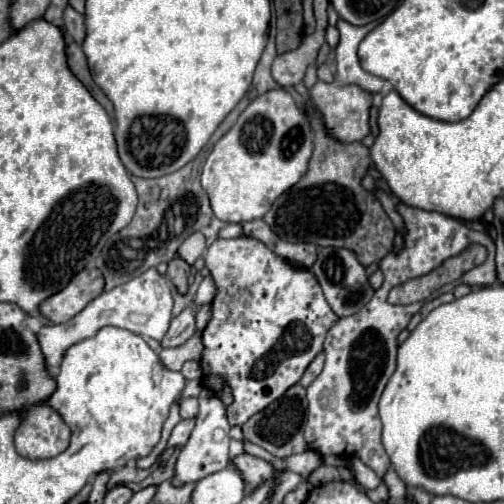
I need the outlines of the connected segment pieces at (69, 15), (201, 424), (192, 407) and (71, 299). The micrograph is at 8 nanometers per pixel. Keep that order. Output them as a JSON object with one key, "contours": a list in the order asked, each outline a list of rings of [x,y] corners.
{"contours":[[[[67,6],[63,20],[65,20],[65,30],[73,36],[75,42],[81,44],[83,38],[85,38],[85,18],[83,18],[83,14],[79,14],[75,8]]],[[[203,388],[203,392],[199,394],[199,416],[197,416],[189,442],[183,446],[183,450],[177,458],[173,484],[179,486],[185,482],[197,482],[213,472],[227,468],[227,464],[229,464],[229,428],[231,426],[227,422],[225,410],[227,410],[227,406],[223,404],[223,400],[217,394],[213,394],[213,390]]],[[[183,398],[181,400],[181,416],[195,418],[197,416],[197,398]]],[[[87,268],[81,274],[77,274],[65,286],[65,290],[47,298],[41,304],[41,314],[53,324],[63,324],[77,312],[81,312],[95,296],[99,296],[103,284],[103,274],[97,268]]]]}

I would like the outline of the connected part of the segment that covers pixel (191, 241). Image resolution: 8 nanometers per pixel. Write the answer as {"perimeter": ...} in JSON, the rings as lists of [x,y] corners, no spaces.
{"perimeter":[[[191,234],[181,246],[179,246],[179,254],[189,262],[193,264],[205,250],[205,236],[203,234]]]}

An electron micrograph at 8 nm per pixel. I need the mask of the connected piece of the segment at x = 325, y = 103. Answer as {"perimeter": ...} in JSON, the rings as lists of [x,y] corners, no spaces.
{"perimeter":[[[317,80],[317,84],[311,88],[311,98],[319,112],[323,114],[325,126],[329,128],[331,136],[341,142],[357,142],[363,140],[369,134],[369,110],[373,106],[373,94],[367,90],[361,90],[359,86],[337,86],[323,80]]]}

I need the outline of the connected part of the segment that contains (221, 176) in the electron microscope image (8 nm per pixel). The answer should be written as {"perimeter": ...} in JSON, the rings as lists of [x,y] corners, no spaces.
{"perimeter":[[[273,88],[261,96],[257,96],[237,118],[231,130],[213,146],[201,174],[201,186],[209,194],[213,214],[231,224],[249,222],[255,218],[263,218],[273,202],[291,186],[295,186],[301,176],[309,168],[309,158],[313,152],[313,134],[309,122],[295,104],[293,96],[285,88]]]}

